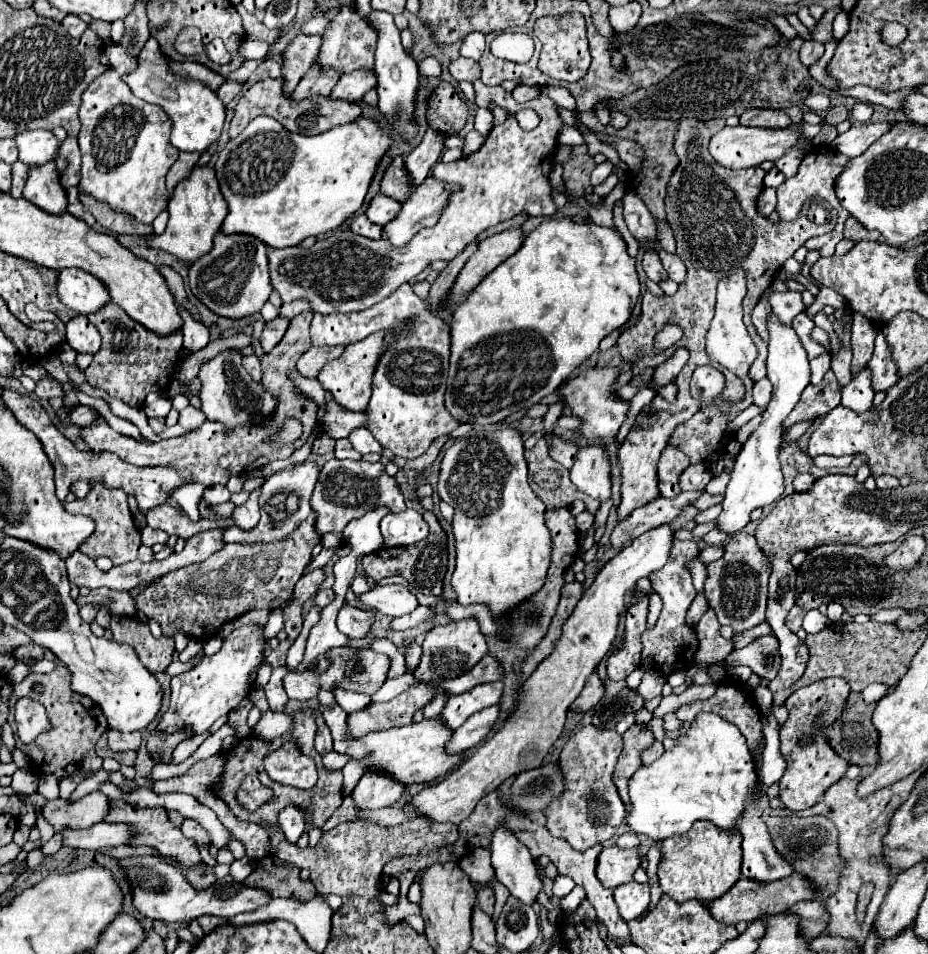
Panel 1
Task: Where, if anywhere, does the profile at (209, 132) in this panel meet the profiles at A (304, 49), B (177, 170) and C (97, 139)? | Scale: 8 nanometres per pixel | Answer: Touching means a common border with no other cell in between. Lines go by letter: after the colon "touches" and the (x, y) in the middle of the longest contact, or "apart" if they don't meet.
A: apart
B: touches (190, 151)
C: touches (151, 102)

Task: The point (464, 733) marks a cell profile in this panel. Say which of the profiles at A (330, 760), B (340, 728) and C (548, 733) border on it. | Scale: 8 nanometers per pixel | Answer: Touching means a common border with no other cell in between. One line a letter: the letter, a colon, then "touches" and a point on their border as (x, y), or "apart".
A: apart
B: touches (448, 743)
C: touches (482, 742)

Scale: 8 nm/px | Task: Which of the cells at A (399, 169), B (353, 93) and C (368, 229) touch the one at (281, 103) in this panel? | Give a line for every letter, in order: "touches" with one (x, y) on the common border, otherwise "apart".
A: apart
B: touches (343, 99)
C: apart

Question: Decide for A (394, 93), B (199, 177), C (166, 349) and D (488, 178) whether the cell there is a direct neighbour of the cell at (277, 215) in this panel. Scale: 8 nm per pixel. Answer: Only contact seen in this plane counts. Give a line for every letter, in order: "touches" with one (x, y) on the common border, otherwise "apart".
A: touches (391, 132)
B: touches (223, 197)
C: apart
D: touches (283, 247)

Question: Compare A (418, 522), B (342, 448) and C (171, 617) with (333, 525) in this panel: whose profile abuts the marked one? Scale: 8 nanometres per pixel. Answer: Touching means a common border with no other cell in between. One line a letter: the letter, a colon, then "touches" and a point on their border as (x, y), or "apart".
A: touches (398, 512)
B: touches (348, 458)
C: touches (314, 526)

